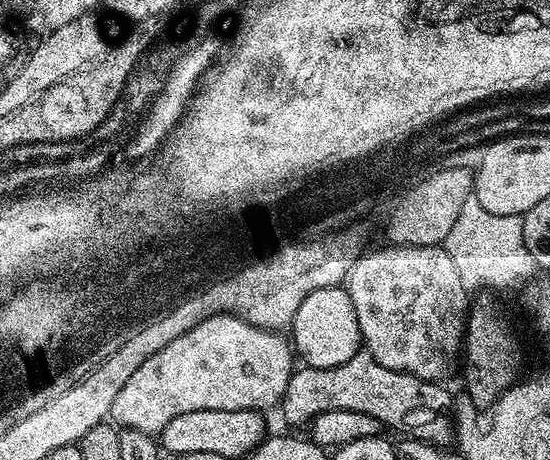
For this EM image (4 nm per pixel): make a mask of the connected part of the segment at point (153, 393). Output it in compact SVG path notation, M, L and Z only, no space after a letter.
M220 314L208 316L185 334L179 334L175 342L167 342L161 350L151 354L135 374L131 374L127 386L115 394L112 419L122 429L134 428L159 434L171 418L187 414L191 410L255 410L276 409L287 390L287 382L295 371L295 352L290 341L276 331L249 324L237 316Z

